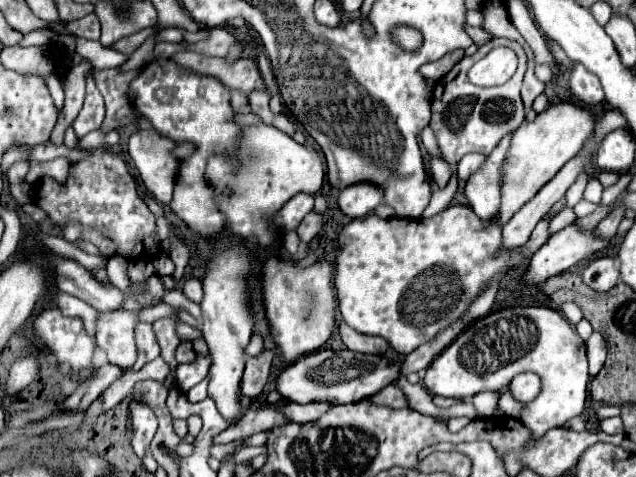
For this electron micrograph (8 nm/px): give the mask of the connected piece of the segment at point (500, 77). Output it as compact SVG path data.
M493 48L469 70L469 82L475 86L501 86L517 70L517 56L509 48Z

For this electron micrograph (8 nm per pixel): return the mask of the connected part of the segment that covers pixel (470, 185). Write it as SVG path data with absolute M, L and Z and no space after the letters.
M511 134L503 136L503 140L497 144L497 148L491 152L487 162L483 164L483 168L477 170L467 180L467 186L465 186L465 196L473 212L485 222L493 222L499 216L501 188L497 180L501 180L501 164L509 152L511 138L513 138Z

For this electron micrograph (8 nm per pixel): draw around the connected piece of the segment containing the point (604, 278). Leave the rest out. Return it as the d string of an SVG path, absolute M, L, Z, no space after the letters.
M609 256L593 260L593 262L585 268L583 280L585 280L585 284L589 284L593 290L597 290L597 292L607 292L607 290L613 288L615 282L619 280L617 262L615 262L613 258L609 258Z

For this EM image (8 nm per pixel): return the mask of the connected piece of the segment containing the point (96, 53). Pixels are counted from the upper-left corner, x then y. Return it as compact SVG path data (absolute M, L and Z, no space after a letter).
M77 38L77 54L81 54L89 64L91 68L95 70L107 70L107 68L117 68L121 66L127 56L115 52L115 50L109 50L109 48L103 48L99 42L89 42L85 38Z

